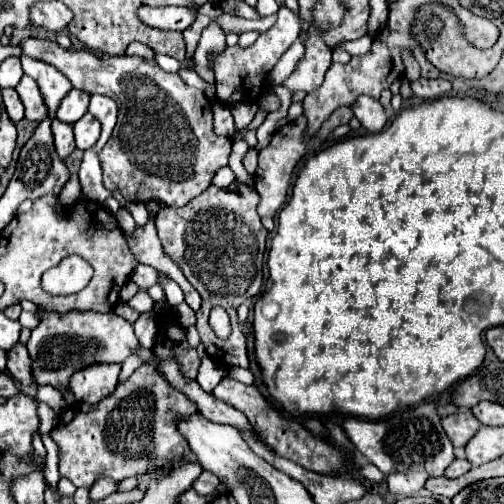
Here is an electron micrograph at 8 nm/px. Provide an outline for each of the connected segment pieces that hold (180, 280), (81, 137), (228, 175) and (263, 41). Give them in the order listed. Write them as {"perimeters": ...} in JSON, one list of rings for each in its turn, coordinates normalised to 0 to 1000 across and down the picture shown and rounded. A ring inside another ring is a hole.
{"perimeters":[[[[296,421],[296,440],[288,448],[268,448],[268,456],[260,464],[244,460],[252,484],[256,484],[256,496],[264,500],[264,508],[272,512],[272,520],[280,524],[296,524],[304,528],[308,536],[319,536],[327,540],[331,548],[339,548],[363,575],[367,583],[367,599],[391,619],[395,607],[399,607],[399,587],[395,579],[375,563],[375,556],[367,552],[367,544],[351,532],[351,524],[323,504],[319,496],[319,480],[312,472],[312,460],[308,460],[308,425]]],[[[173,222],[165,234],[157,234],[157,238],[145,246],[145,254],[149,254],[149,282],[153,282],[153,294],[157,294],[157,298],[181,294],[181,290],[192,282],[196,262],[200,262],[196,238],[188,238],[177,222]]],[[[454,329],[435,335],[423,351],[421,365],[435,373],[450,373],[466,359],[466,347]]],[[[554,16],[554,40],[550,40],[530,63],[522,63],[502,91],[494,91],[494,95],[462,91],[462,95],[446,95],[438,107],[415,111],[415,119],[427,123],[431,194],[435,194],[442,206],[450,206],[450,202],[458,202],[458,194],[454,194],[458,183],[486,179],[486,175],[482,175],[482,151],[486,151],[486,159],[526,151],[526,147],[554,123],[554,115],[562,111],[562,103],[589,79],[593,63],[597,63],[597,36],[593,36],[593,28],[585,28],[585,24],[573,20],[573,16]]]]}

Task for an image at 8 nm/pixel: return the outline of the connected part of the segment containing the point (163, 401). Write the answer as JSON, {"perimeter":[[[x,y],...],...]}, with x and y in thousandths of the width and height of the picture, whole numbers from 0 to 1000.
{"perimeter":[[[296,722],[276,726],[196,802],[145,798],[117,825],[101,869],[117,885],[117,937],[153,968],[181,968],[192,948],[244,952],[351,913],[371,889],[351,857],[351,825],[391,817],[387,802],[347,774]]]}

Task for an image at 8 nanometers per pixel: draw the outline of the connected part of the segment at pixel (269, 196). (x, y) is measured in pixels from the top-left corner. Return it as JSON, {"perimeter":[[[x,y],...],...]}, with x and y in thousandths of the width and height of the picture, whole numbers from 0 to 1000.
{"perimeter":[[[605,230],[585,234],[581,242],[573,242],[569,250],[562,250],[558,258],[550,258],[534,282],[534,290],[526,290],[514,302],[514,329],[510,329],[510,345],[506,345],[506,373],[518,385],[518,401],[510,409],[514,429],[546,429],[558,409],[565,405],[569,393],[569,377],[573,377],[573,361],[581,349],[581,337],[589,329],[589,321],[613,302],[613,290],[605,290],[605,278],[597,266],[597,258],[605,258],[609,238]]]}

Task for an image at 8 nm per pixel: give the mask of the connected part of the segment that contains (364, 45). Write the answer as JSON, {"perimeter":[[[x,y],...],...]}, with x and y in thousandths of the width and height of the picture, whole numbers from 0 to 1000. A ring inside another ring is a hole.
{"perimeter":[[[726,69],[708,79],[681,83],[669,95],[685,99],[696,111],[716,111],[732,103],[738,85],[740,77]]]}

